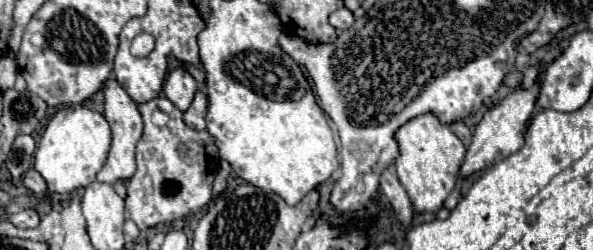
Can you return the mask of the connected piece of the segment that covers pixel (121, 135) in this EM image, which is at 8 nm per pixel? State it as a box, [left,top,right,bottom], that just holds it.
[97,79,143,185]

